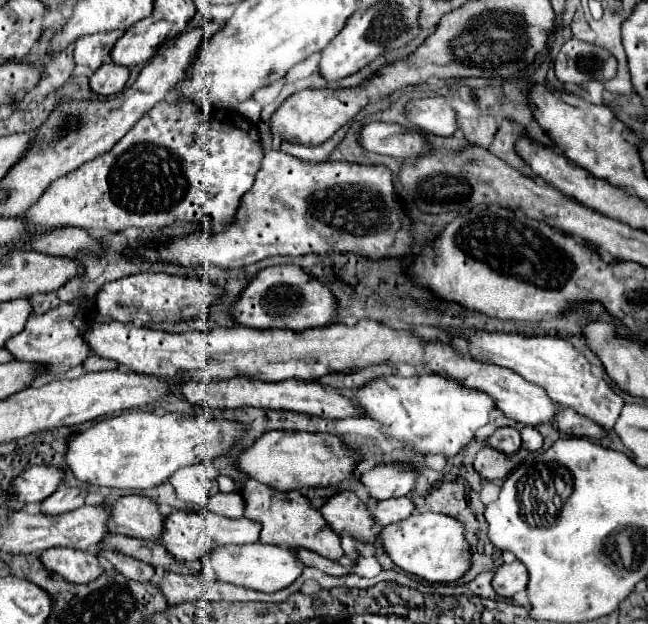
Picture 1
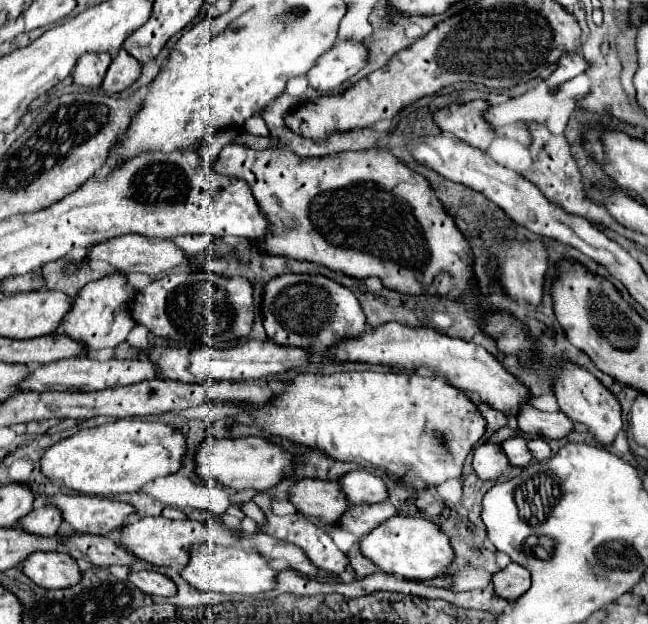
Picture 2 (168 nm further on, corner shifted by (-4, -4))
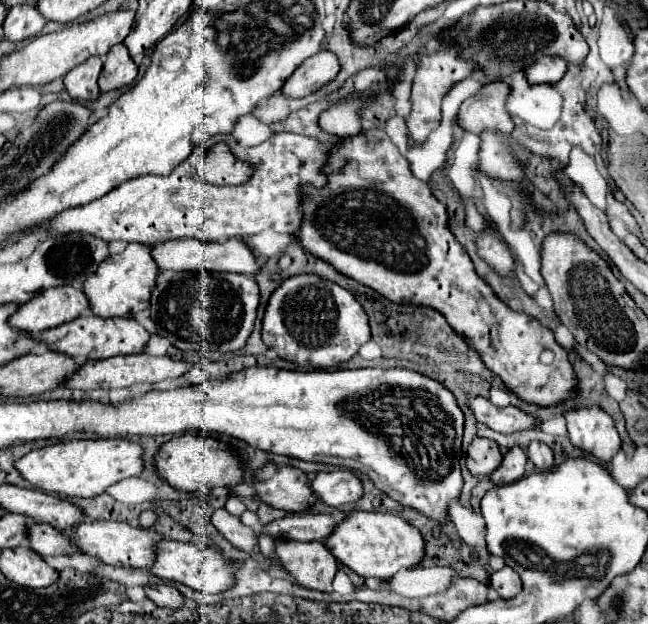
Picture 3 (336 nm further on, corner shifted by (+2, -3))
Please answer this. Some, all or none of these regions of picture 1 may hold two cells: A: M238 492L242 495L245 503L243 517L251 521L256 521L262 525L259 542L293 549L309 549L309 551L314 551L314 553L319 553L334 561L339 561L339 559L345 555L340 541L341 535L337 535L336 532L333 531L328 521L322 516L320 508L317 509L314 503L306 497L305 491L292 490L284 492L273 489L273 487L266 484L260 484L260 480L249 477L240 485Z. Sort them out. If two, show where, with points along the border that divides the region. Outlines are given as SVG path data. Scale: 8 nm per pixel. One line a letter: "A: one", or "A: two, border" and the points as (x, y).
A: one

